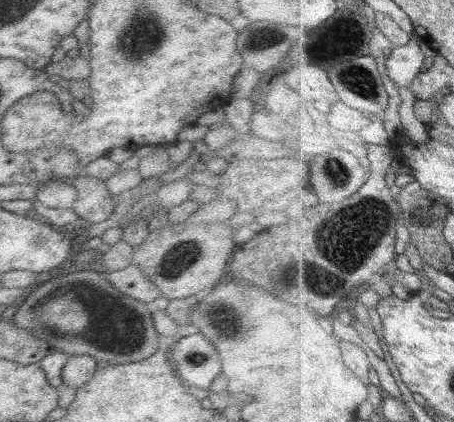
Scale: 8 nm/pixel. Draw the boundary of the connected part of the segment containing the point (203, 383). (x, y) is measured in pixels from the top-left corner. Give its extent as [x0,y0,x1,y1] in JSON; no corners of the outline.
[168,332,221,389]

